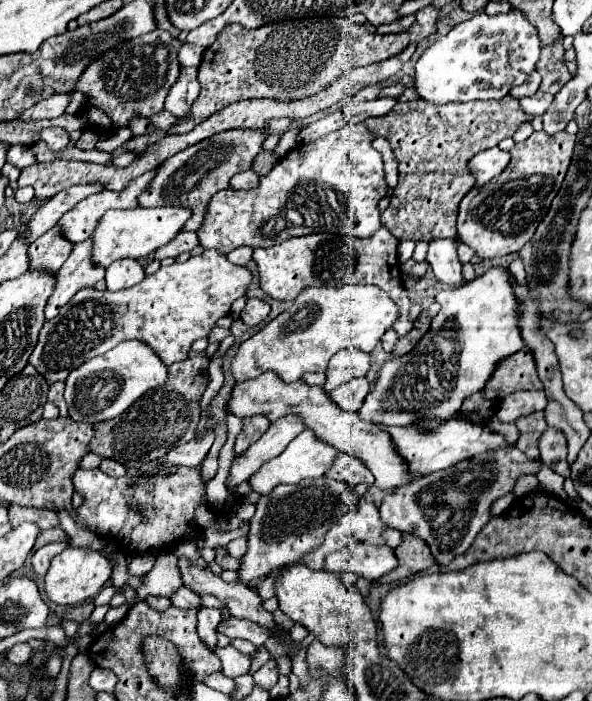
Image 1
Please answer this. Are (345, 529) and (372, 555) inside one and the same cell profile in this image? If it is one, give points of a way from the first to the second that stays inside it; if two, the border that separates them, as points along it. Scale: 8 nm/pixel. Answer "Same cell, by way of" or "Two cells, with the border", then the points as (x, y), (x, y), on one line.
Two cells, with the border (323, 569), (325, 557), (340, 551), (348, 544), (368, 543), (384, 545), (385, 543)

